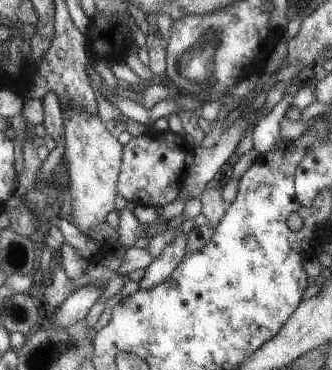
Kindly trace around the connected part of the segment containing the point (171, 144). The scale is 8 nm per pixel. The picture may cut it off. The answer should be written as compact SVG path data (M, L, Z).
M147 130L139 137L132 137L124 146L123 166L119 180L121 196L136 205L155 208L173 202L188 180L194 161L191 148L185 136L171 130L162 133Z

